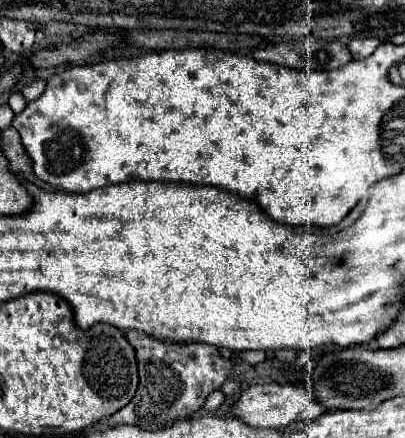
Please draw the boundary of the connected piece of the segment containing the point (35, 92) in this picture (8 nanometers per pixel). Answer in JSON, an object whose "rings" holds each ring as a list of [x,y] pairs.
{"rings":[[[34,80],[34,82],[30,82],[30,84],[26,84],[26,86],[22,88],[22,96],[24,96],[28,102],[36,100],[42,92],[44,92],[44,80]]]}

